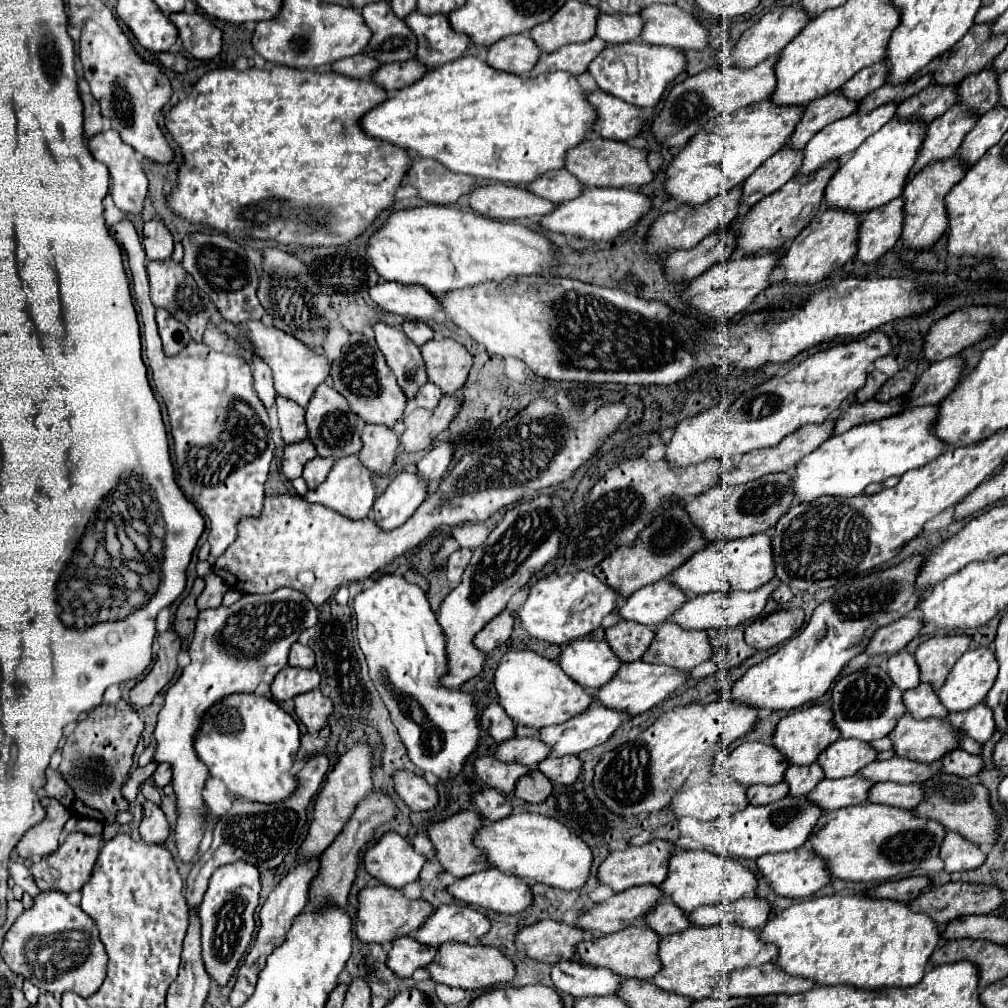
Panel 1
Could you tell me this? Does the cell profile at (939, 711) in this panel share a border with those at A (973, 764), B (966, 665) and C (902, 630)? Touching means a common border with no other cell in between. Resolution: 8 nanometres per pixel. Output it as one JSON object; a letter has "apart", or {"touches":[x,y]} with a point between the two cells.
{"A":"apart","B":{"touches":[942,702]},"C":"apart"}

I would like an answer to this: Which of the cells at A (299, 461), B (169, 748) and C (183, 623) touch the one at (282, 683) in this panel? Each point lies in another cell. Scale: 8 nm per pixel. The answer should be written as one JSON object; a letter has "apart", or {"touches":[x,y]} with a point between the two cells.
{"A":"apart","B":{"touches":[277,674]},"C":"apart"}

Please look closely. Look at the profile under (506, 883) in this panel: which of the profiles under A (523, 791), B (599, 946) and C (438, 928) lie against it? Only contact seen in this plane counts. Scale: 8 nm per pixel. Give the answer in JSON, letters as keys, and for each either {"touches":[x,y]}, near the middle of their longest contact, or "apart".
{"A":"apart","B":"apart","C":{"touches":[476,907]}}

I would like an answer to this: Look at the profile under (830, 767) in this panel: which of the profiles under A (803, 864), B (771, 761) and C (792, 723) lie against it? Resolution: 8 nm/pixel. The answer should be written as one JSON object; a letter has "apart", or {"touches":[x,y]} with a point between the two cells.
{"A":"apart","B":"apart","C":{"touches":[826,748]}}

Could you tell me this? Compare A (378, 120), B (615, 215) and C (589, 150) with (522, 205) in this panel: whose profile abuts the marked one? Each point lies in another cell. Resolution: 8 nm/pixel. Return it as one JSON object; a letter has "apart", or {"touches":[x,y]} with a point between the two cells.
{"A":{"touches":[507,183]},"B":{"touches":[550,212]},"C":"apart"}

